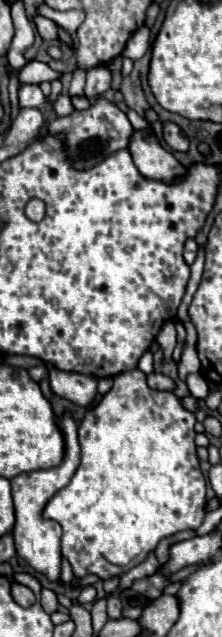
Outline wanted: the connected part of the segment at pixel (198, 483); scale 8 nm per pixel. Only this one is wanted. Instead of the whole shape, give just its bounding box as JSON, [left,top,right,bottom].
[44,370,206,580]

